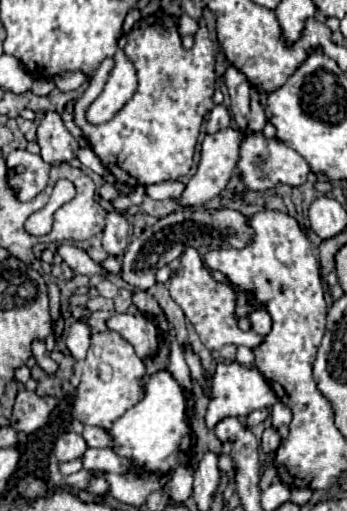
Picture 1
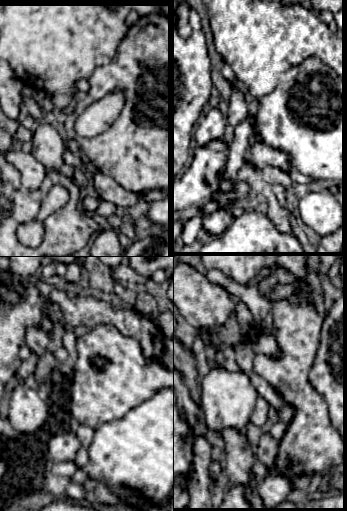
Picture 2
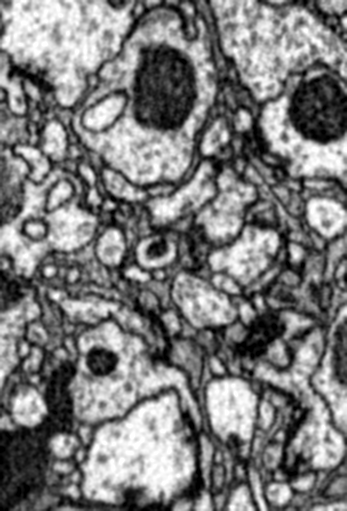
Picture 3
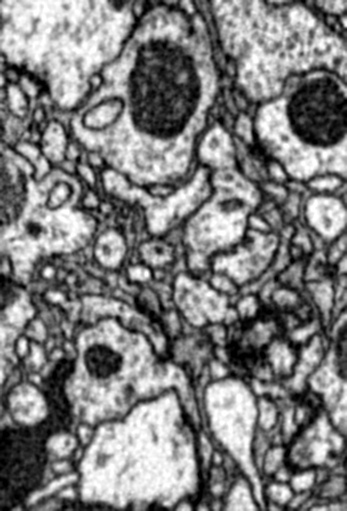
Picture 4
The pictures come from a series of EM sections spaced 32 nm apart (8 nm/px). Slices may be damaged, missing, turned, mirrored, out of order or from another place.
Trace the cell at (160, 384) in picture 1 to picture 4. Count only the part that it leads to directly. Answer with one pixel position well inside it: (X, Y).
(150, 461)

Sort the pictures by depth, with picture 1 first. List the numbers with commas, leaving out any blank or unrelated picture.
1, 2, 3, 4

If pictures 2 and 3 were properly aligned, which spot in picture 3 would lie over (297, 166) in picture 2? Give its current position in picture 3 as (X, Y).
(303, 170)

